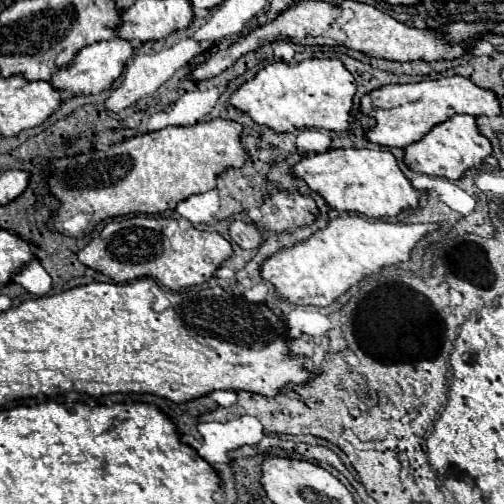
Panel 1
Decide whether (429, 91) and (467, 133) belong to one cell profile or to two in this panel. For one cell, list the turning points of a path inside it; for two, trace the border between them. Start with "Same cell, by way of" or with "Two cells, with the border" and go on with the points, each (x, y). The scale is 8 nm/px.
Two cells, with the border (404, 148), (412, 144), (412, 142), (421, 140), (436, 124), (445, 122), (454, 114), (465, 114), (475, 117)

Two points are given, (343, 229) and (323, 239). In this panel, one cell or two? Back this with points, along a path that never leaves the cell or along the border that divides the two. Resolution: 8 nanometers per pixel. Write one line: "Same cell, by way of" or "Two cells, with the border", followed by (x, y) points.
Same cell, by way of (332, 229)

